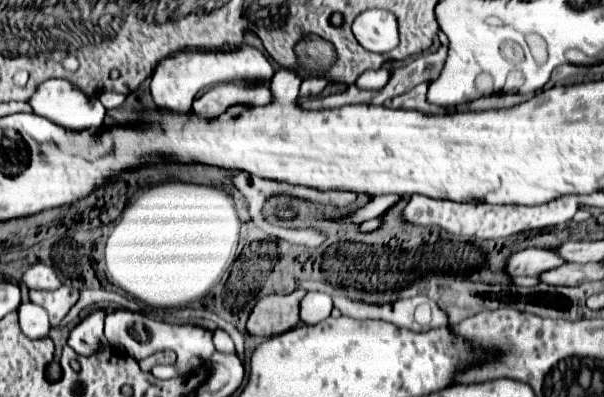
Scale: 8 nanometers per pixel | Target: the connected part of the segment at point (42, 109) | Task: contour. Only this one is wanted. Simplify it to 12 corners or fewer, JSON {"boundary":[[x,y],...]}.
{"boundary":[[46,80],[28,100],[68,132],[96,132],[106,116],[68,80]]}

